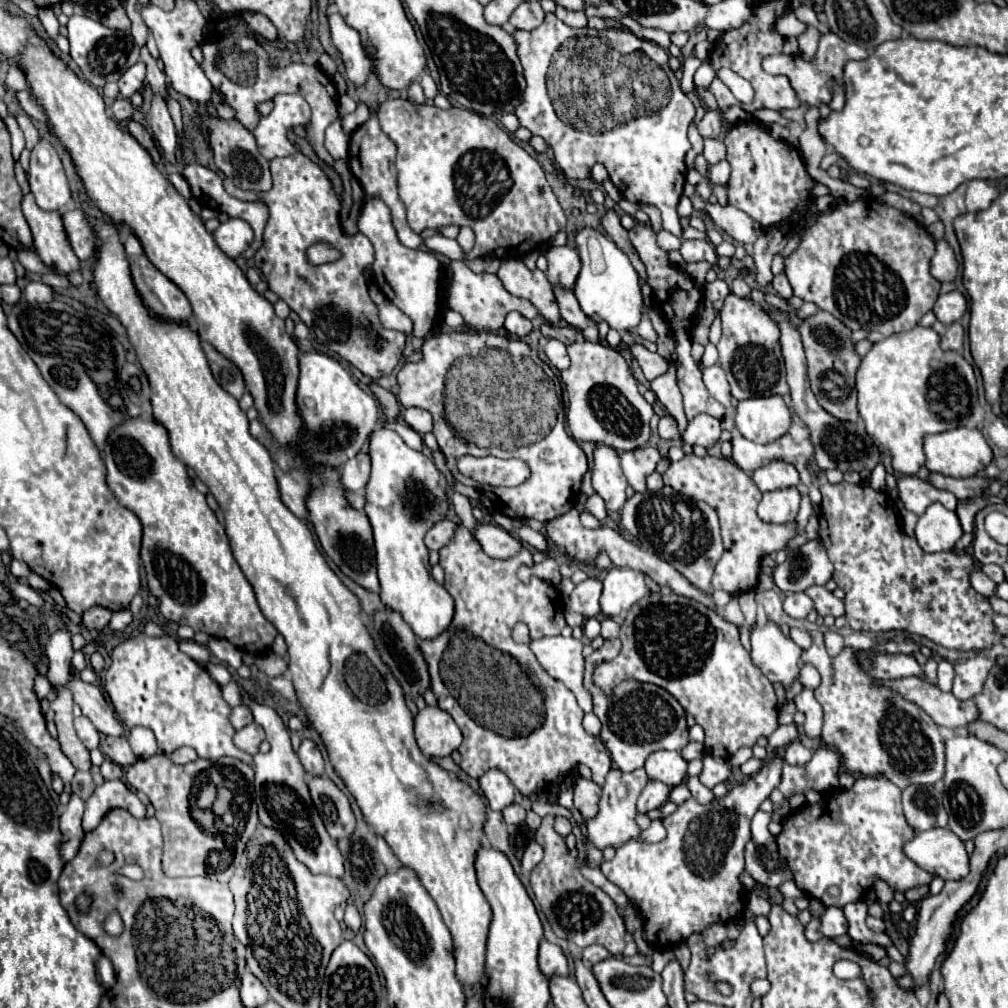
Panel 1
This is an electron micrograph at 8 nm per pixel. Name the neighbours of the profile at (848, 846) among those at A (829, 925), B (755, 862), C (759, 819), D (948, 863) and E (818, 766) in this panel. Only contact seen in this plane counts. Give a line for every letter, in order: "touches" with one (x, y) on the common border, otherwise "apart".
A: touches (836, 906)
B: touches (786, 863)
C: touches (775, 843)
D: touches (913, 860)
E: touches (830, 789)

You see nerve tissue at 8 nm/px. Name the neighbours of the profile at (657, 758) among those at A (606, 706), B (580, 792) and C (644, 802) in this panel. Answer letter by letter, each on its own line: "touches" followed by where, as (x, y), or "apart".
A: touches (658, 751)
B: apart
C: touches (661, 783)

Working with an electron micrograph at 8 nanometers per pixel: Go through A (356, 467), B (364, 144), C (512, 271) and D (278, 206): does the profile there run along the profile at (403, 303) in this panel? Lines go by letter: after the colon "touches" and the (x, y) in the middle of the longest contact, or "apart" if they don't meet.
A: apart
B: touches (393, 222)
C: apart
D: touches (371, 245)

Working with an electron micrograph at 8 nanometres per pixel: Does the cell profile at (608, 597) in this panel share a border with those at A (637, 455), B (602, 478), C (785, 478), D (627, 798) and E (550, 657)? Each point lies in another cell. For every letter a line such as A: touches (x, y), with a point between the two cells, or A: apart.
A: apart
B: apart
C: apart
D: apart
E: apart

